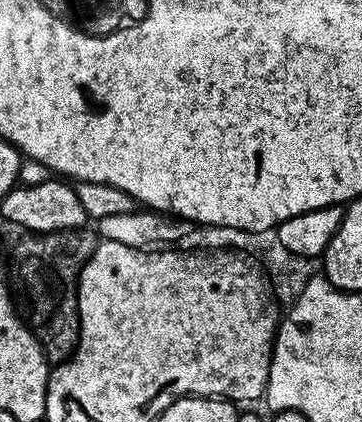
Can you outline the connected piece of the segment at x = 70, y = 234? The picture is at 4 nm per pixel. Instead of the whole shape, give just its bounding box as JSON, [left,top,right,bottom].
[19,229,97,365]

